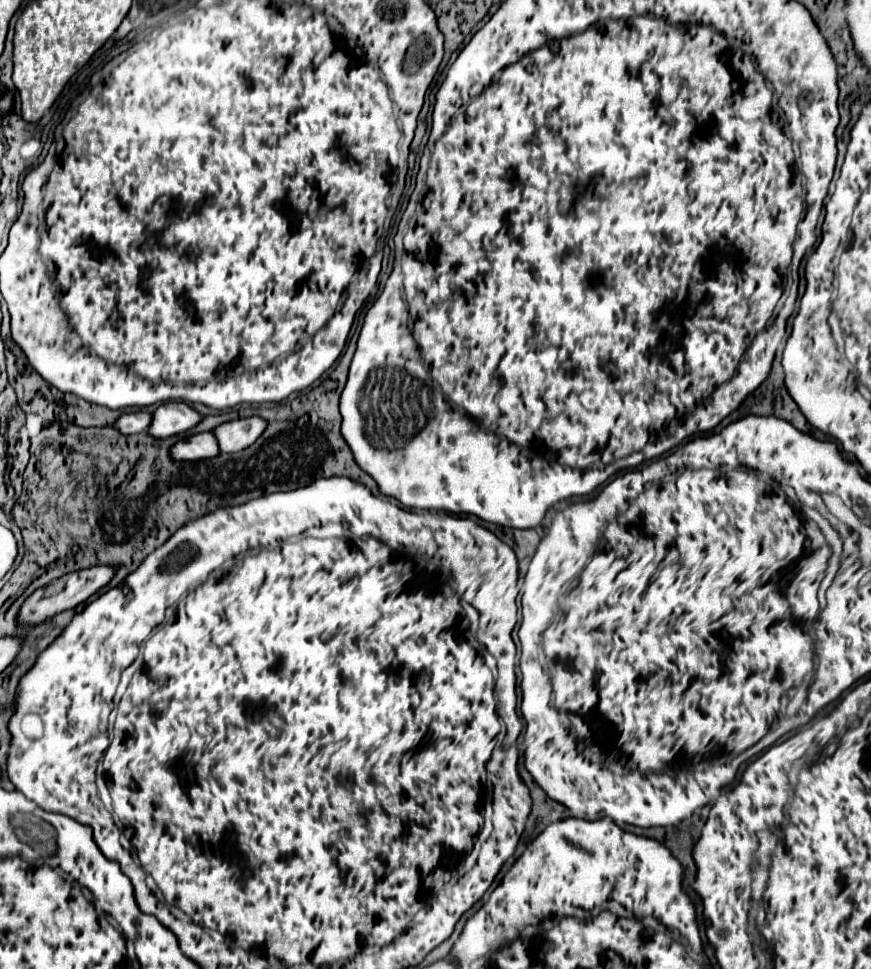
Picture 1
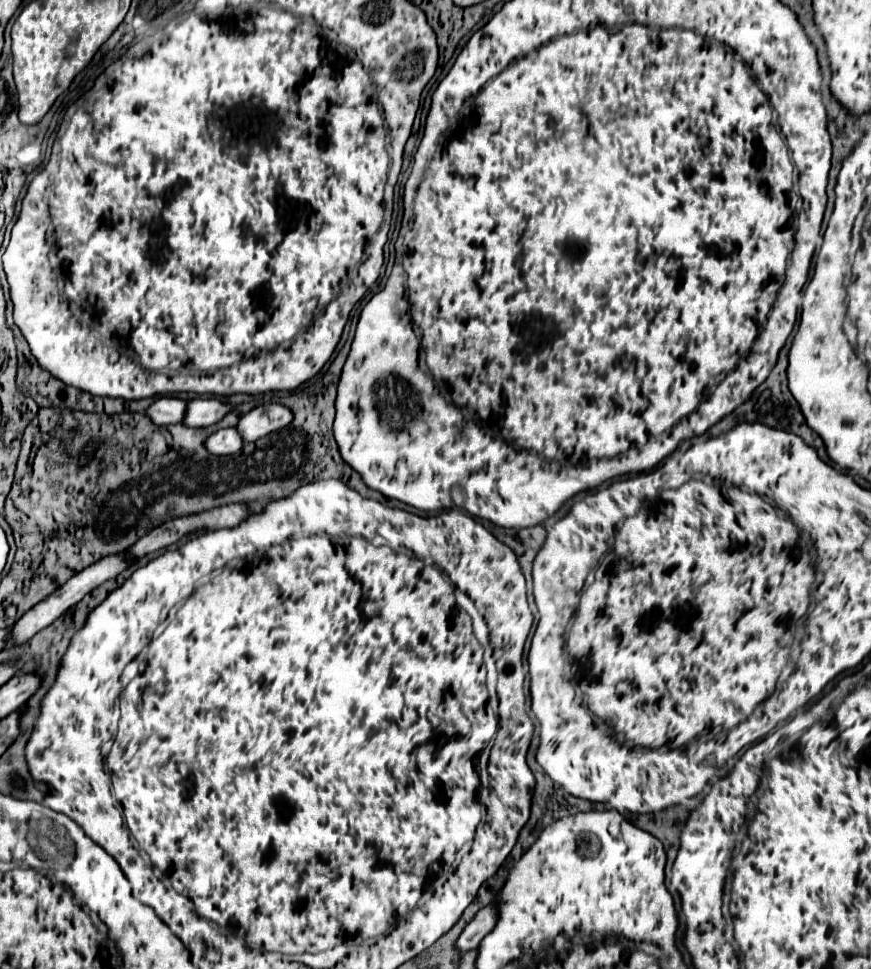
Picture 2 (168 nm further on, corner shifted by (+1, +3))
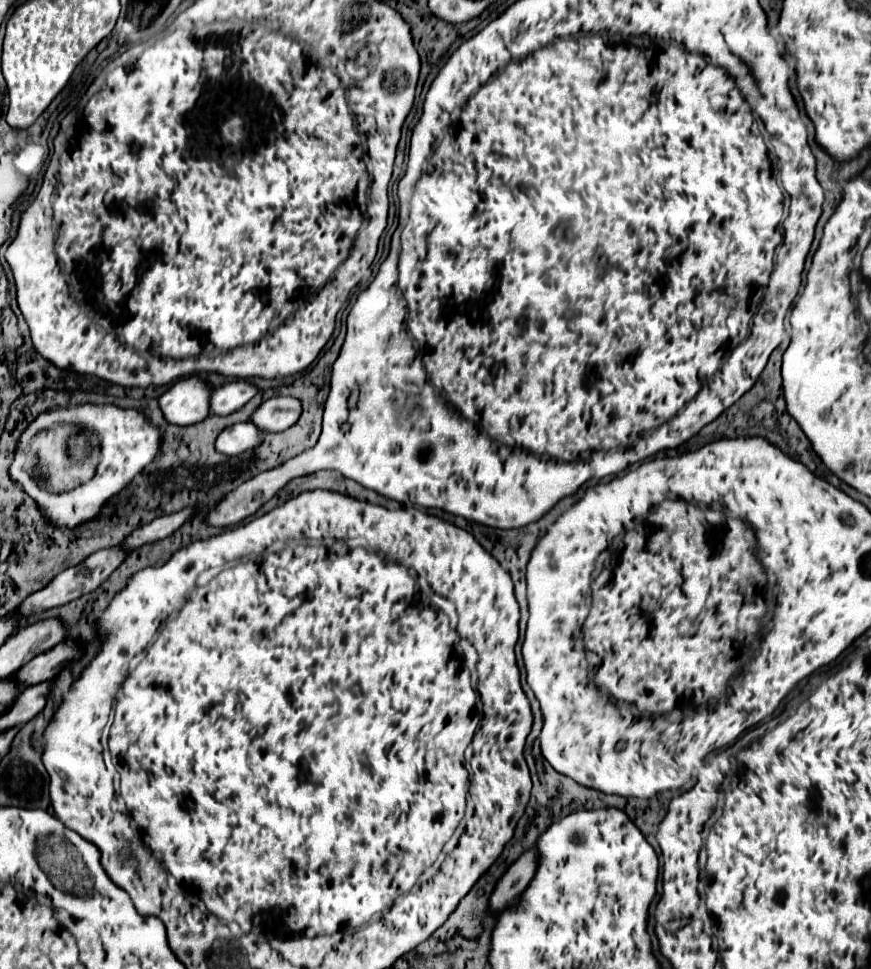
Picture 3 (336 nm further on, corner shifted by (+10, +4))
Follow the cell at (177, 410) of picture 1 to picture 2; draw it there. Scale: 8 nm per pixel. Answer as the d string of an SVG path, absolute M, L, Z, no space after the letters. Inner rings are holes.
M195 398L195 400L187 402L185 416L183 416L181 424L189 426L189 428L211 426L211 424L219 422L229 410L231 410L231 406L221 404L215 398Z

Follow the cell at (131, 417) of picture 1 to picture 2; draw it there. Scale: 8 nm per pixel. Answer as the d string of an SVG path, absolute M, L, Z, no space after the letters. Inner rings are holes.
M157 398L147 412L149 418L153 418L153 424L157 426L169 426L169 424L179 424L185 414L185 400L179 398Z

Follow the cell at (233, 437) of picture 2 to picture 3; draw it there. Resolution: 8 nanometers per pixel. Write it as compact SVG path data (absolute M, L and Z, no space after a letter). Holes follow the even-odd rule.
M246 421L246 423L236 423L228 429L224 429L218 439L216 439L216 451L232 457L232 455L240 455L244 451L252 451L256 447L260 447L260 441L264 437L264 431L260 431L260 427L256 427L254 423Z

